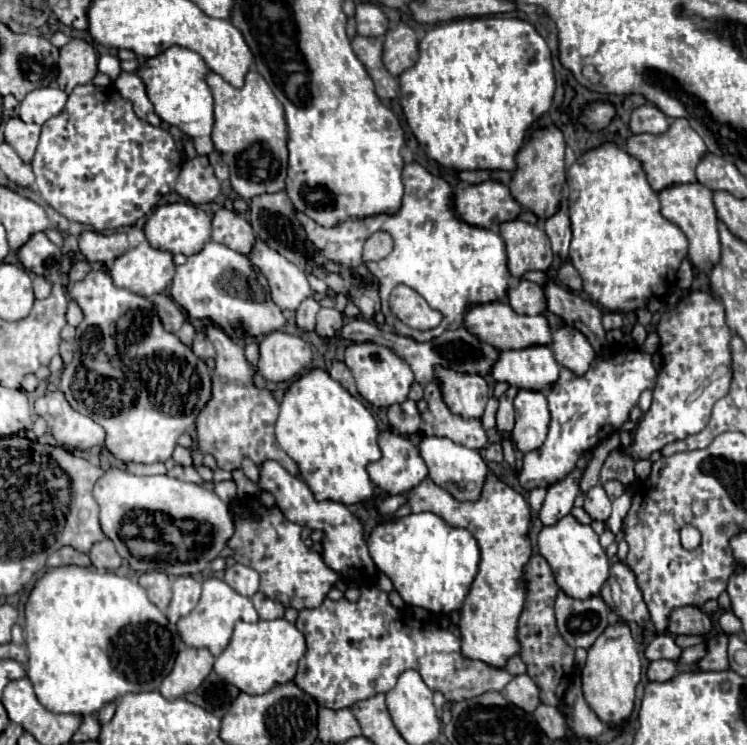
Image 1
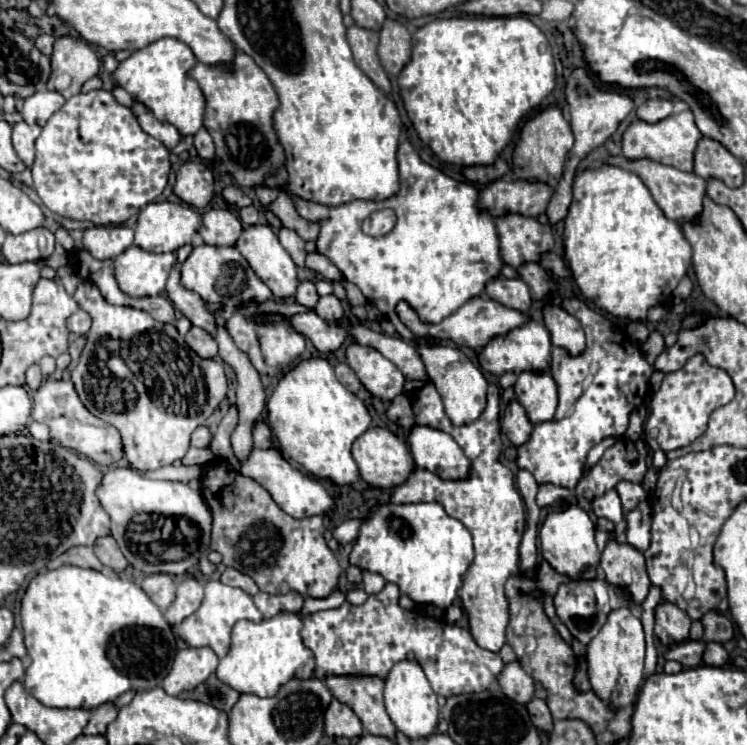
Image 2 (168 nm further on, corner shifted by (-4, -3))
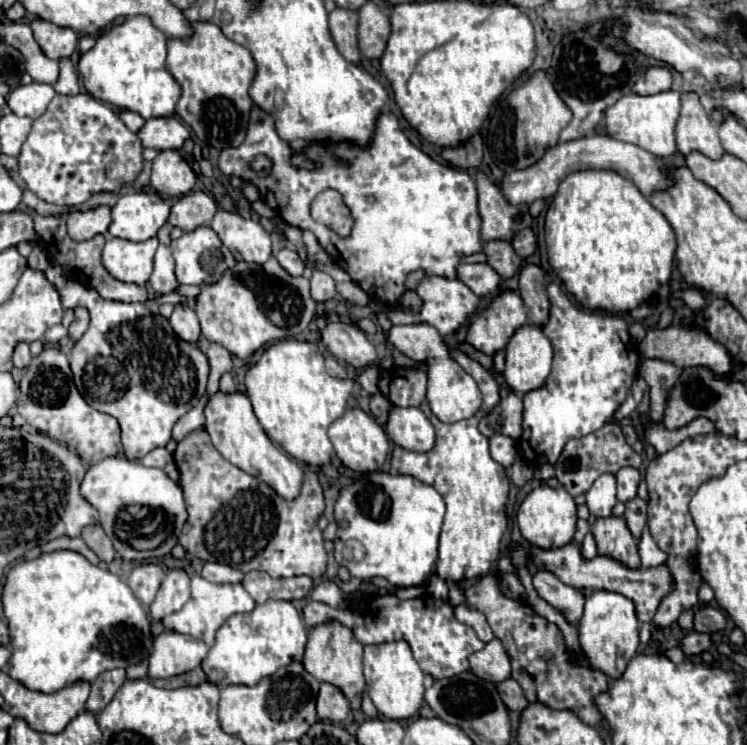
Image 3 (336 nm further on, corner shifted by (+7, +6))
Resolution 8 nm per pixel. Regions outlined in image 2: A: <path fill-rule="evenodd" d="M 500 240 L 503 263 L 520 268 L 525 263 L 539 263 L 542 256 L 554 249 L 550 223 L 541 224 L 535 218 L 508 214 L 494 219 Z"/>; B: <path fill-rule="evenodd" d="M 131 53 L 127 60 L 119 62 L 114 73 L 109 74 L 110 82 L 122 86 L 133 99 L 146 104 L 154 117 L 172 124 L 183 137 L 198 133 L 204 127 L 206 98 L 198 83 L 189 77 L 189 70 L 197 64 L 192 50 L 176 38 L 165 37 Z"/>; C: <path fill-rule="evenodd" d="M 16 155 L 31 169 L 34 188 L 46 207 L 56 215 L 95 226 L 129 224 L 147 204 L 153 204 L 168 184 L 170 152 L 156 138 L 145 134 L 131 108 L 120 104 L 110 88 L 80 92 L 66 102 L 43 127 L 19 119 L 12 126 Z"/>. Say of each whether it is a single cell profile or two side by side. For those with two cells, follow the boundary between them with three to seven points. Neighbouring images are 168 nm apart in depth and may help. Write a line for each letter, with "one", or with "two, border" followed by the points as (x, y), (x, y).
A: one
B: one
C: two, border (42, 127), (35, 139), (35, 154), (31, 168)

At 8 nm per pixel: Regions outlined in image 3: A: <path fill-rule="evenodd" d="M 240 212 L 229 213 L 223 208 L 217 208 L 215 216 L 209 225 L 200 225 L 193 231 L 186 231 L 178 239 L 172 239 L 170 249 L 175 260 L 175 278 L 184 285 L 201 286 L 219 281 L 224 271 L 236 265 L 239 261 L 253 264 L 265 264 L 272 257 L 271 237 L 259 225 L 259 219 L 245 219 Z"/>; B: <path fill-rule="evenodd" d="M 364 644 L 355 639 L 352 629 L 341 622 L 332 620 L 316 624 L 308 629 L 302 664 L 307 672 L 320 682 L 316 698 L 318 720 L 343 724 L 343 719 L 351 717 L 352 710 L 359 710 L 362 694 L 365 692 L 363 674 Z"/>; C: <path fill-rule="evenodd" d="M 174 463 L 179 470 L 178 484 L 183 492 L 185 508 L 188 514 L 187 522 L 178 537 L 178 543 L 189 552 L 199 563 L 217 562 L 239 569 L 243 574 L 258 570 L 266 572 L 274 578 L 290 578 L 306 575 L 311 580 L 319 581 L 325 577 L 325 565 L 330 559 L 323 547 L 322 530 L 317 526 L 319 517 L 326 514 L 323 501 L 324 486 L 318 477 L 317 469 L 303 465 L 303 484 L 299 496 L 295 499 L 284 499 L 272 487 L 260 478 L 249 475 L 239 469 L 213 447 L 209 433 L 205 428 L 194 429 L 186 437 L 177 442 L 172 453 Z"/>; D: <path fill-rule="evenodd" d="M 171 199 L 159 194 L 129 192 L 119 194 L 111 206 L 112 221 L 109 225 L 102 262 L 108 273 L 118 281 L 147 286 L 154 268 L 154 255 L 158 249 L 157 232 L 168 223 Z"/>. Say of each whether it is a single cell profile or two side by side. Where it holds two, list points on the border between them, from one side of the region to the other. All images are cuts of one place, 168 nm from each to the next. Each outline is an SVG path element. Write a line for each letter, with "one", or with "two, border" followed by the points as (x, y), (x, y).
A: two, border (209, 224), (210, 228), (236, 261)
B: two, border (320, 682), (326, 681), (334, 684), (342, 692), (352, 709)
C: one
D: two, border (108, 235), (135, 241), (155, 237)

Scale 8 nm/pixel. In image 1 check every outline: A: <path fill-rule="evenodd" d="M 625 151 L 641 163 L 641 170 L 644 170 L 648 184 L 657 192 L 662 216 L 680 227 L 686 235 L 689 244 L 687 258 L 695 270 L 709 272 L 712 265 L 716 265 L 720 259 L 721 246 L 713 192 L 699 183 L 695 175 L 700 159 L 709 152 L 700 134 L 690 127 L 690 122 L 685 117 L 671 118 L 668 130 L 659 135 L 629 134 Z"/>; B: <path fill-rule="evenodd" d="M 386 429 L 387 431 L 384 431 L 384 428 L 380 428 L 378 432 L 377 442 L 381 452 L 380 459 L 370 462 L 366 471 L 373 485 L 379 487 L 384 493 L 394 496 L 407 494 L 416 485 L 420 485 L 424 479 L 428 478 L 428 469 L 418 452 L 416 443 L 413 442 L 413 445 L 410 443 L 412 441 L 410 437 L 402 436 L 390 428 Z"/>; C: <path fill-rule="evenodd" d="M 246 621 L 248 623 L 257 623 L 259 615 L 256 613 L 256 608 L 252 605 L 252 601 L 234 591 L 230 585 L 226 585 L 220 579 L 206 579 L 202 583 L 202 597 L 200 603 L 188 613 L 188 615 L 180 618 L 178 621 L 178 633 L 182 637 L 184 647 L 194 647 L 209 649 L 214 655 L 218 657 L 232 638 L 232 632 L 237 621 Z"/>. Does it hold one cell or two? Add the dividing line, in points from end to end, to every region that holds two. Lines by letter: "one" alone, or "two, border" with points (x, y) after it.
A: two, border (697, 180), (694, 182), (670, 184), (657, 192)
B: one
C: one

